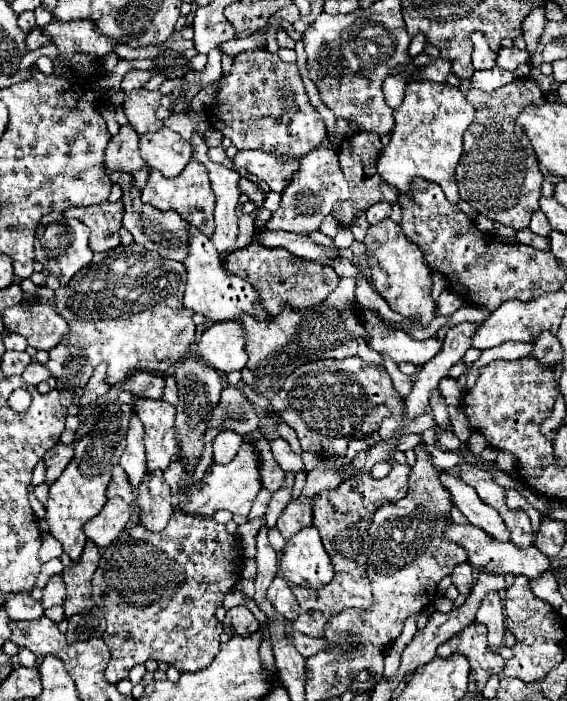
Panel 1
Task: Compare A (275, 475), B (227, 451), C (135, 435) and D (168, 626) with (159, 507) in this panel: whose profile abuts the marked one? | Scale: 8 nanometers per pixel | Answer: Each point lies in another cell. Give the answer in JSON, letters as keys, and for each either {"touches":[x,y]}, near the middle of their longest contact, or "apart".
{"A":"apart","B":"apart","C":{"touches":[142,483]},"D":{"touches":[159,530]}}

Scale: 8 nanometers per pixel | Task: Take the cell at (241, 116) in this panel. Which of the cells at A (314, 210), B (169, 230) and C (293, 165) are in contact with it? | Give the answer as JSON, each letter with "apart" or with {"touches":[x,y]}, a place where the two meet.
{"A":{"touches":[312,149]},"B":"apart","C":{"touches":[271,151]}}

